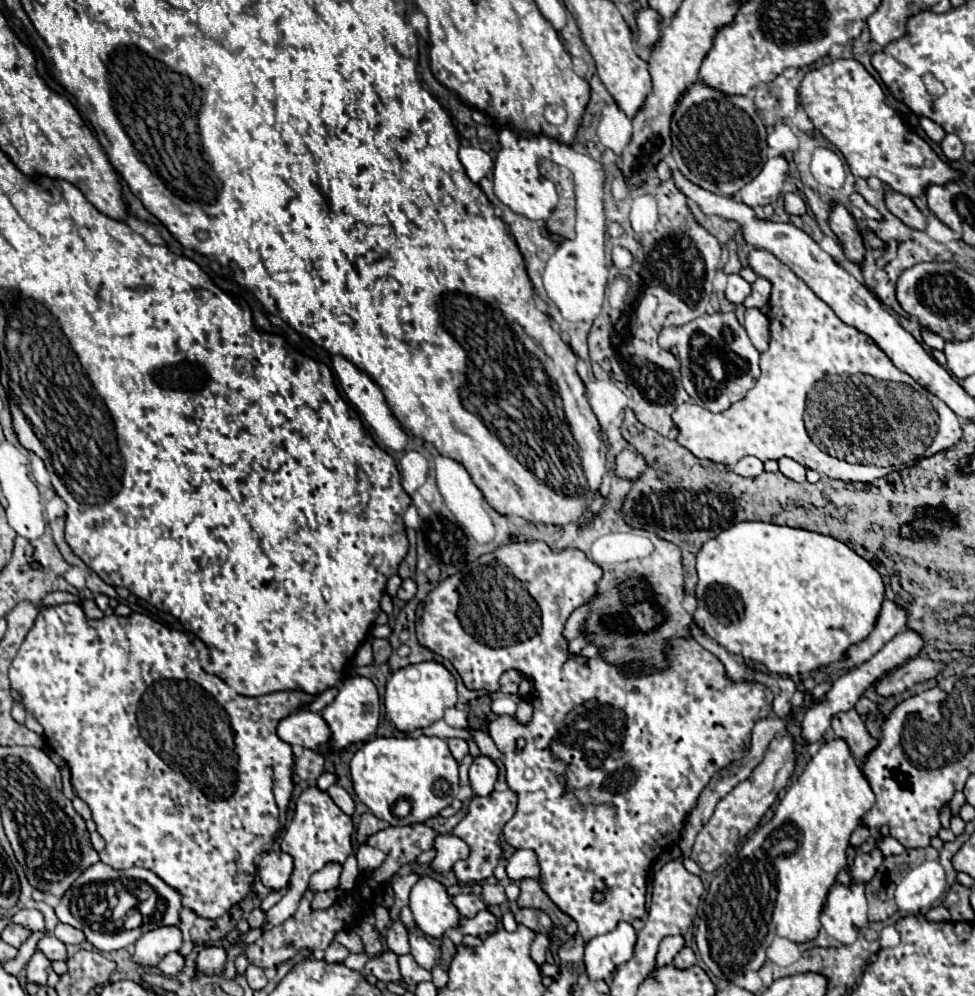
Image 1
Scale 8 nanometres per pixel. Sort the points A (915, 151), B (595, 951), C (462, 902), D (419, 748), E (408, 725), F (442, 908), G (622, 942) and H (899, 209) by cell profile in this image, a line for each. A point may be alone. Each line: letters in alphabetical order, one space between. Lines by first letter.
A
B G
C
D
E
F
H

